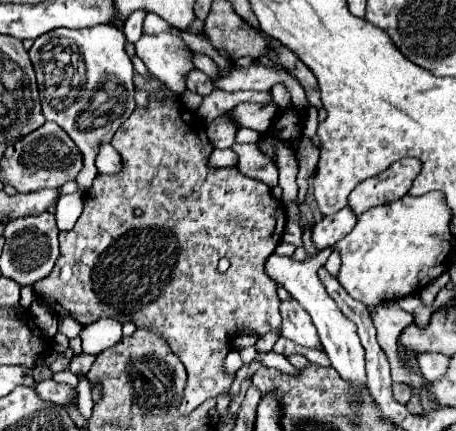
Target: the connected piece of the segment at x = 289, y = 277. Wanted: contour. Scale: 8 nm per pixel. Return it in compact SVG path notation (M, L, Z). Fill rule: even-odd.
M326 248L326 250L320 250L318 254L318 260L310 260L306 258L304 262L296 262L292 258L284 258L284 256L278 256L278 254L272 254L268 260L266 260L266 272L278 280L280 286L284 286L294 300L298 300L302 304L302 308L312 316L312 322L314 326L318 328L318 334L320 334L320 342L332 362L332 368L338 370L338 374L352 382L354 386L364 386L366 384L366 374L364 374L364 348L354 332L354 324L338 310L338 306L334 304L334 300L326 294L326 290L322 288L322 282L318 280L318 264L324 264L328 260L328 256L332 254L332 248Z

